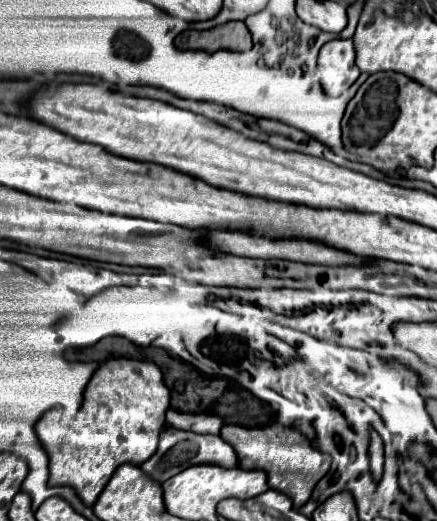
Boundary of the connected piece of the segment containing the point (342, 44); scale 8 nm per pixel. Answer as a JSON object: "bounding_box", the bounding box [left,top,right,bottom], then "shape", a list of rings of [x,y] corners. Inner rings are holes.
{"bounding_box":[318,39,360,95],"shape":[[[332,39],[318,53],[318,75],[326,95],[342,95],[360,75],[350,39]]]}

